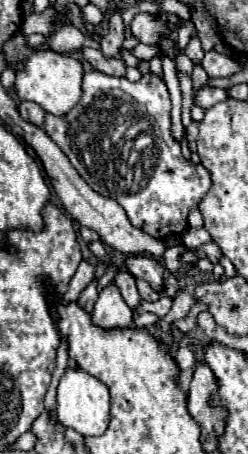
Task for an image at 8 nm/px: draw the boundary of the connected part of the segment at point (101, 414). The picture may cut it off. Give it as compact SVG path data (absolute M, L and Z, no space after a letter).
M66 368L66 374L58 384L56 416L66 428L74 428L82 436L102 436L110 422L108 388L98 378L92 378L88 372L80 368Z

